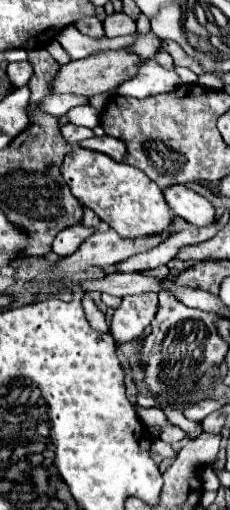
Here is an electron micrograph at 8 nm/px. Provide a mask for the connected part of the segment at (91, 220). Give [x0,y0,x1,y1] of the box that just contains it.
[82,206,100,232]

